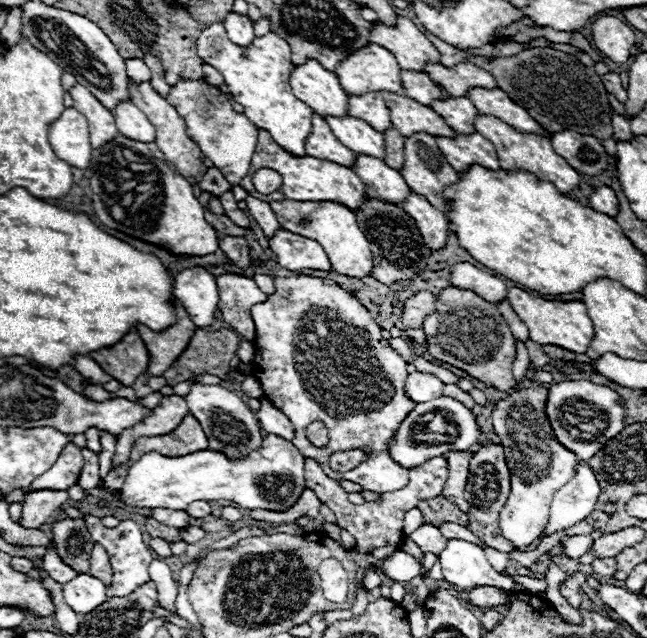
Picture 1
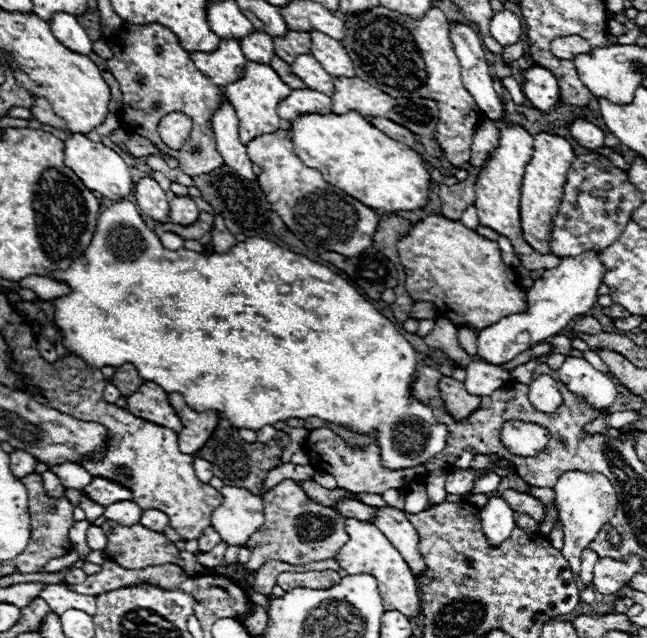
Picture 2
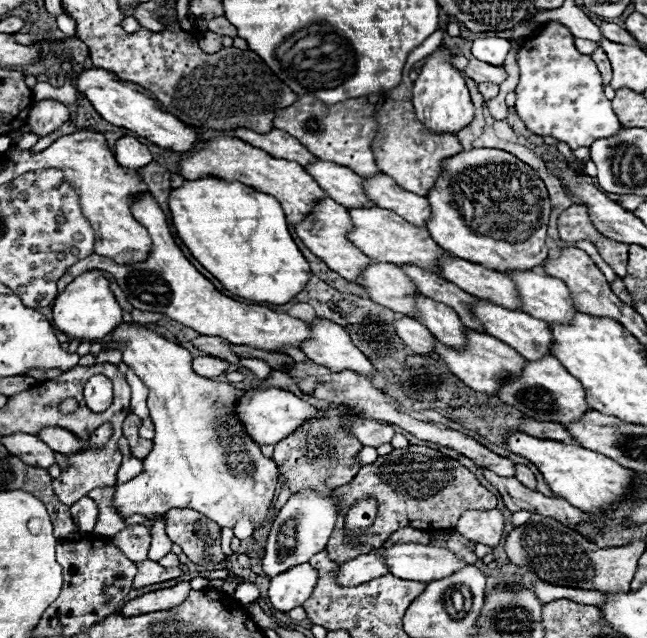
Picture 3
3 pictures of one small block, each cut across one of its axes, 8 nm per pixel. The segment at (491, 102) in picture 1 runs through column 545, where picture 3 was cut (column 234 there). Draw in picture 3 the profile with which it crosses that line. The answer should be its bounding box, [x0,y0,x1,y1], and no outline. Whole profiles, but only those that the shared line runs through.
[234,128,316,166]

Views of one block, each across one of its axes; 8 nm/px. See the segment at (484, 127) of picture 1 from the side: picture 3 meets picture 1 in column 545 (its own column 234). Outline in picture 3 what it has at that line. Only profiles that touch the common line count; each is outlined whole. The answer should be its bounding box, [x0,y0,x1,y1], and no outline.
[178,136,326,224]

